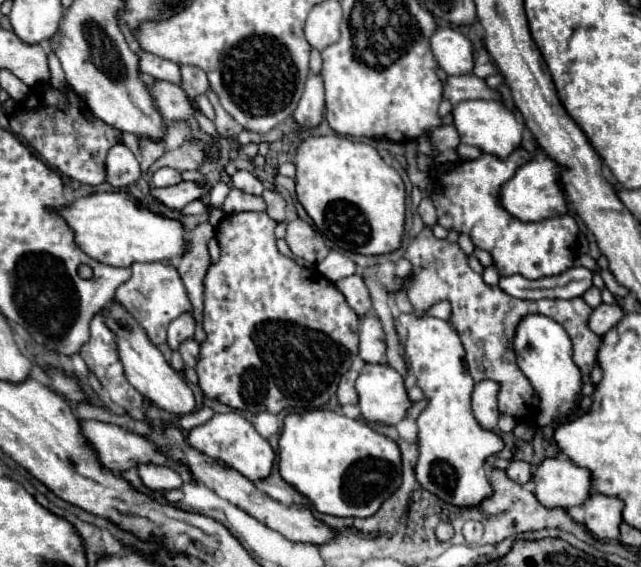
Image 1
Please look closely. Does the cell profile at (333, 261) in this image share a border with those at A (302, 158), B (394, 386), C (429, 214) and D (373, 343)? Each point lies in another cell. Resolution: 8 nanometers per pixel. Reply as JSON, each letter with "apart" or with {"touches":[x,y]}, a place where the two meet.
{"A":{"touches":[341,250]},"B":"apart","C":"apart","D":"apart"}

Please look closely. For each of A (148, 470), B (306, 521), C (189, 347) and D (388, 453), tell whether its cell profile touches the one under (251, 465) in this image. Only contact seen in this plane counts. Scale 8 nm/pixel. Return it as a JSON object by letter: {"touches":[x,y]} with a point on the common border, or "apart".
{"A":"apart","B":{"touches":[220,460]},"C":"apart","D":{"touches":[276,452]}}

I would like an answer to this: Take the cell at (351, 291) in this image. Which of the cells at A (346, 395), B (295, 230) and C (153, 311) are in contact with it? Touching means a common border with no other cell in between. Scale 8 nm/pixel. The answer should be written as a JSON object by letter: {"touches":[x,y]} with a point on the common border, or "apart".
{"A":"apart","B":"apart","C":"apart"}

